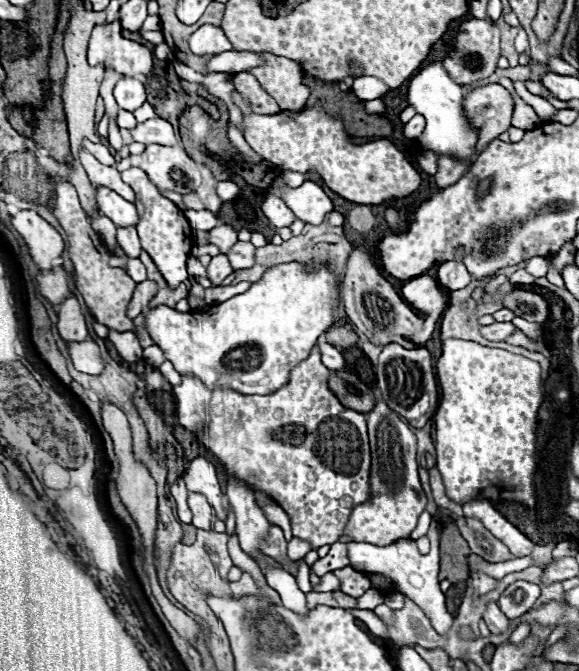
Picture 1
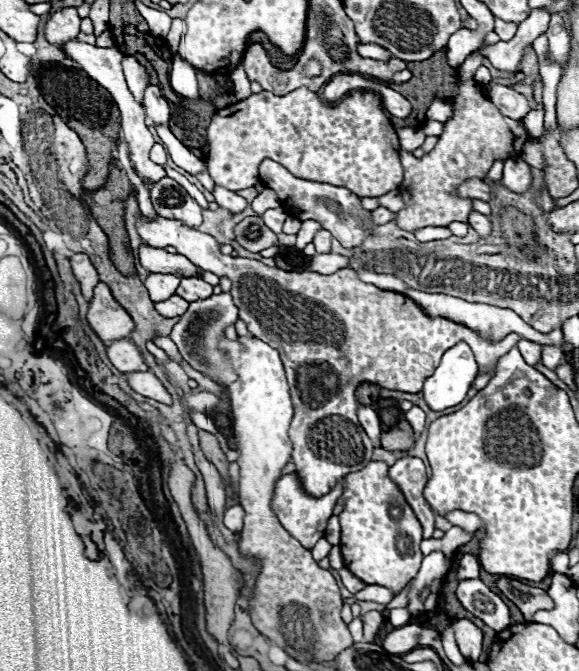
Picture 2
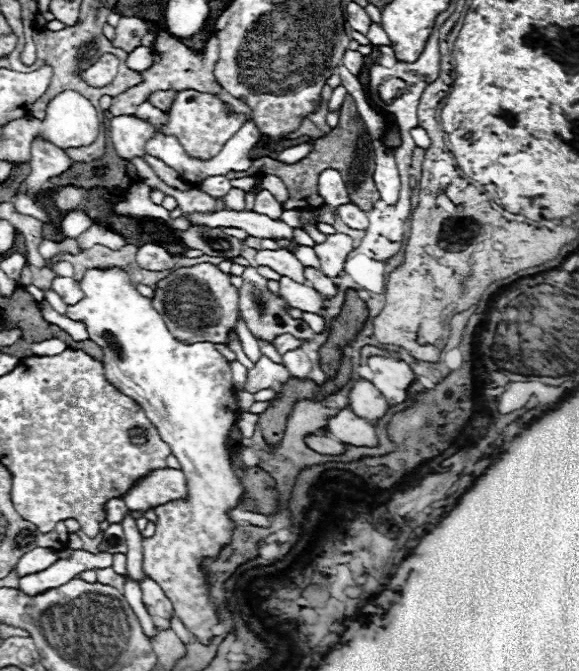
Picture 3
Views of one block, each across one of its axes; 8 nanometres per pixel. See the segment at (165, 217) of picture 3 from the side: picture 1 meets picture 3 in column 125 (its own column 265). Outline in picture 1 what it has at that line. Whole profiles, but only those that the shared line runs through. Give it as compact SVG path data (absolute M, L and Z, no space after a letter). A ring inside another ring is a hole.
M268 194L266 200L262 202L262 212L264 212L266 218L270 220L270 224L276 226L276 228L290 226L290 224L296 220L296 216L292 214L292 210L290 210L280 198L276 198L276 196L272 196L272 194Z

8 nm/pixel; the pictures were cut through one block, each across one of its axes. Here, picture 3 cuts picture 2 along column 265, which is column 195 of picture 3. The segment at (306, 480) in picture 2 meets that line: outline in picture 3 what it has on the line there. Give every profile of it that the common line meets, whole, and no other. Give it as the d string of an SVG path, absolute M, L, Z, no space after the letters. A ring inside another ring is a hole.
M204 262L190 268L176 268L168 278L158 282L152 304L168 326L168 330L182 342L226 342L230 328L238 318L238 290L230 284L230 276L218 266Z

